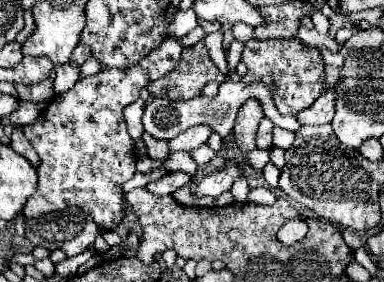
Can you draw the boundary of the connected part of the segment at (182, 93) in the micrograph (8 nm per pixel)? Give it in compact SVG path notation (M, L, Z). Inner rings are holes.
M204 41L196 43L190 49L182 51L180 63L166 77L152 81L146 89L152 97L168 97L168 99L192 99L198 97L206 83L226 81L226 75L212 63Z

